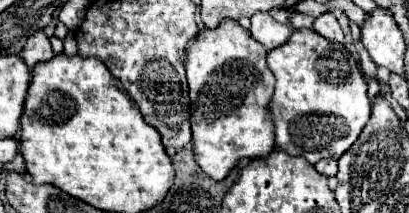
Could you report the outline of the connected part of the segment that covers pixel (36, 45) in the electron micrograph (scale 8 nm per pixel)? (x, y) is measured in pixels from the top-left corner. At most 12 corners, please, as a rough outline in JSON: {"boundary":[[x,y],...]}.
{"boundary":[[44,30],[26,40],[20,54],[32,68],[38,62],[50,60],[50,48]]}

